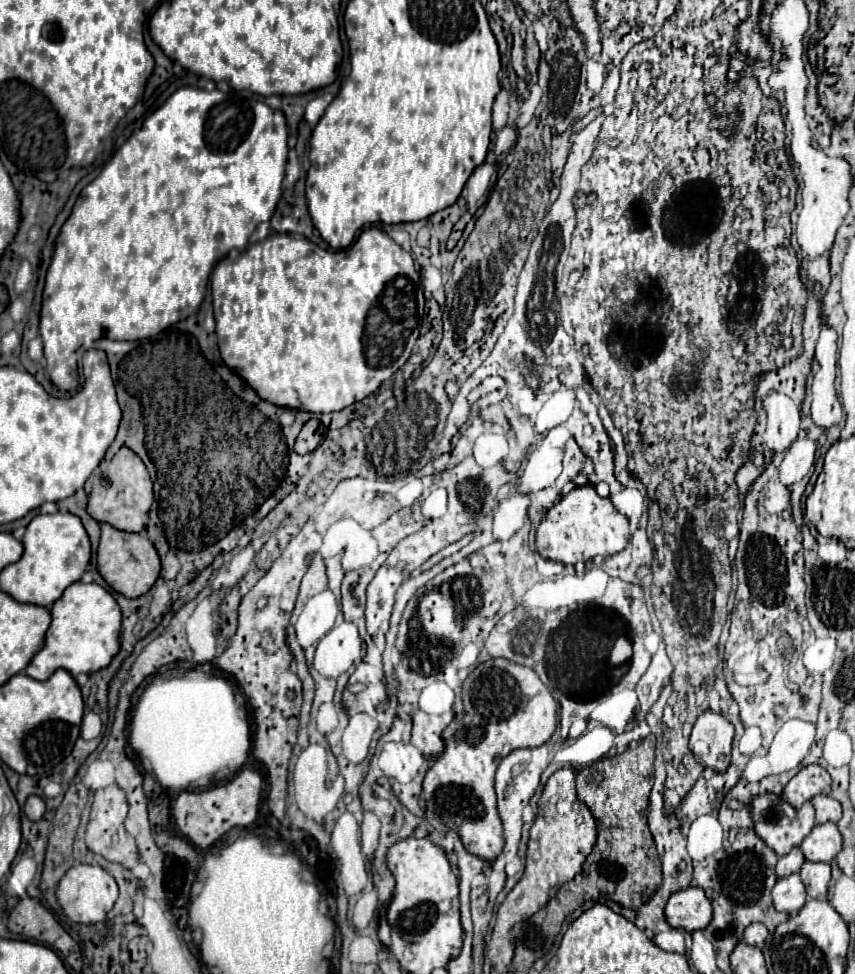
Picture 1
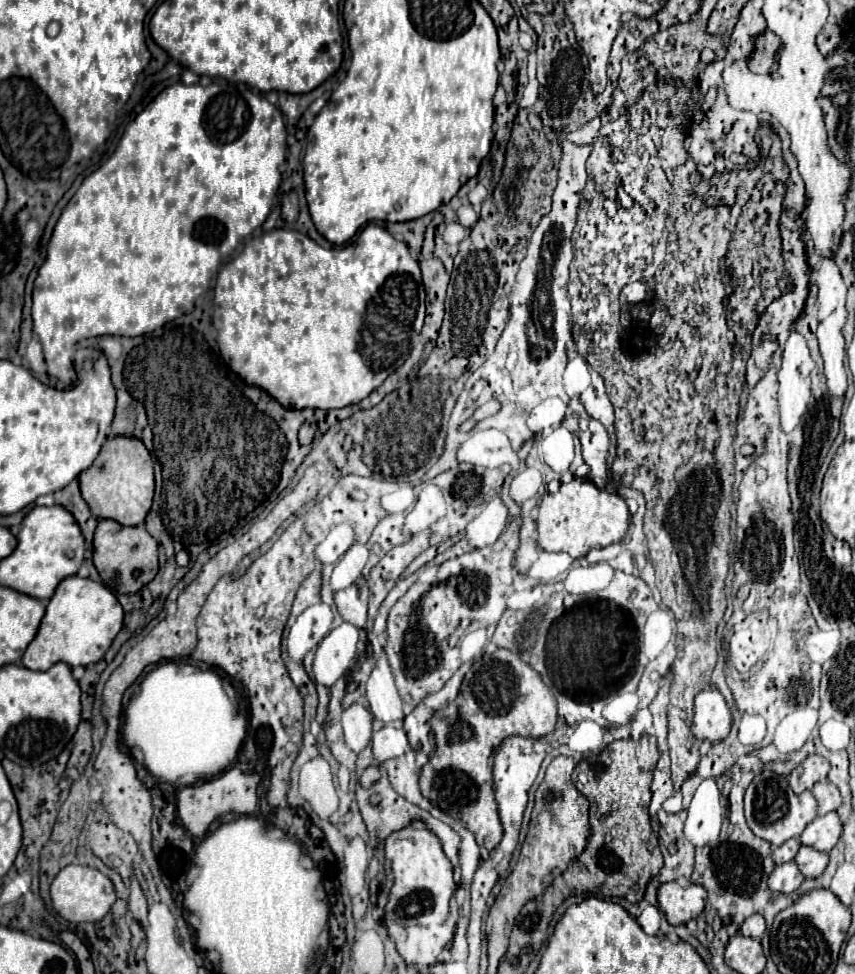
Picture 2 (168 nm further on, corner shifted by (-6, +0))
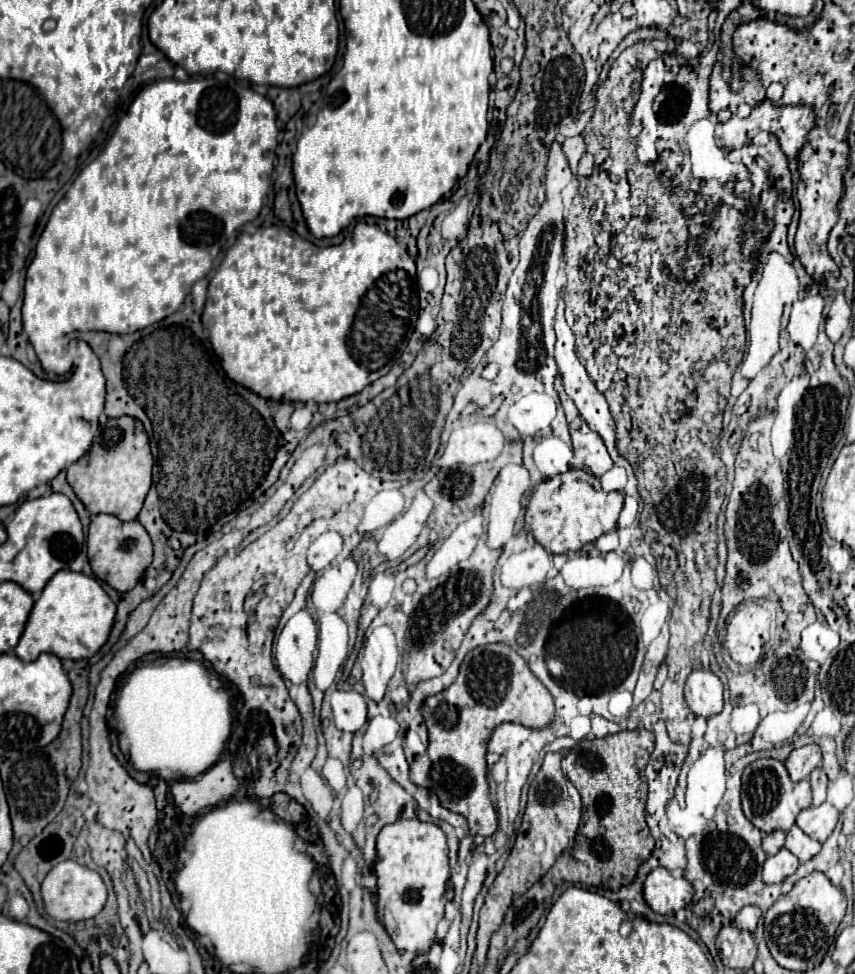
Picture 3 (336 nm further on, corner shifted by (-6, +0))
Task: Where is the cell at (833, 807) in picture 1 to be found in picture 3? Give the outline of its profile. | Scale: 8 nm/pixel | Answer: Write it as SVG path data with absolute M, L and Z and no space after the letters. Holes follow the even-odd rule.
M815 769L809 775L809 781L811 781L811 787L813 787L813 805L817 807L827 797L827 775L821 769Z

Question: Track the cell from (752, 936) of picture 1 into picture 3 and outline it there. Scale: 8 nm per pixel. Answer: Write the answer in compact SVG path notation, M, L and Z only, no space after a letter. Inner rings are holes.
M751 905L751 907L743 907L743 909L739 911L739 915L735 917L733 925L735 925L735 927L739 927L739 929L743 929L743 931L753 933L753 931L757 929L759 919L761 919L761 909Z

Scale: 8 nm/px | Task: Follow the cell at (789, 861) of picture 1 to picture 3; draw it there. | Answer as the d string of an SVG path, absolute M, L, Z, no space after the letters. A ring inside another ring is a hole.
M773 831L771 835L765 835L765 839L763 839L763 851L767 855L775 855L783 847L785 847L785 833L783 831Z

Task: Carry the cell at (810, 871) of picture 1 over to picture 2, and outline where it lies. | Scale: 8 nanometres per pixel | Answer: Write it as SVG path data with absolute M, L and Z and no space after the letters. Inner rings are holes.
M801 845L797 855L795 855L795 863L799 865L799 871L813 879L817 875L821 875L829 863L829 855L823 853L823 851L815 851L813 847L807 847L807 845Z

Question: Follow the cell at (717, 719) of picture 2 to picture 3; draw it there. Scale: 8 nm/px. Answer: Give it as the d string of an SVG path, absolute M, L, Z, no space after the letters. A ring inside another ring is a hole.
M693 669L685 683L685 701L695 717L715 717L723 711L723 685L707 669Z

